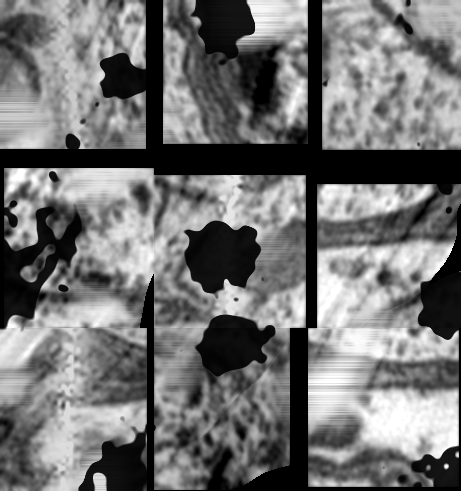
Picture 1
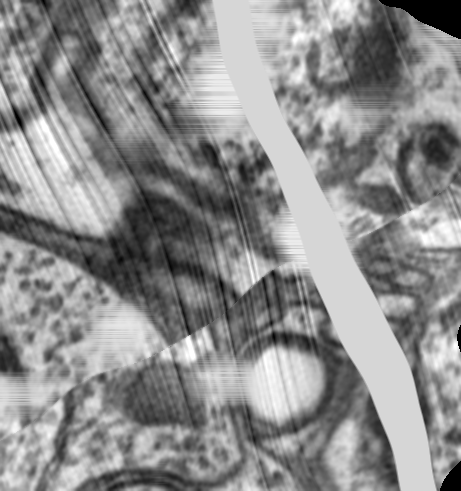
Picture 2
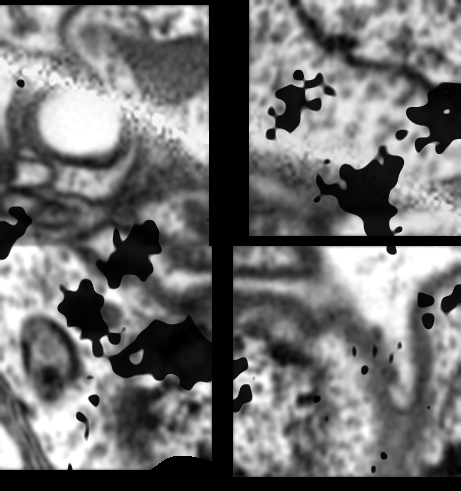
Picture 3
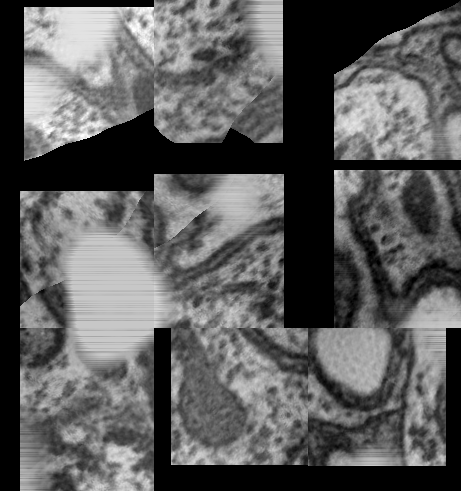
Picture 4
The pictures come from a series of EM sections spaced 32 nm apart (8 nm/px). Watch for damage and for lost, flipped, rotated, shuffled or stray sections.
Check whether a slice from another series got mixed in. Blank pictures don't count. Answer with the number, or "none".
none

